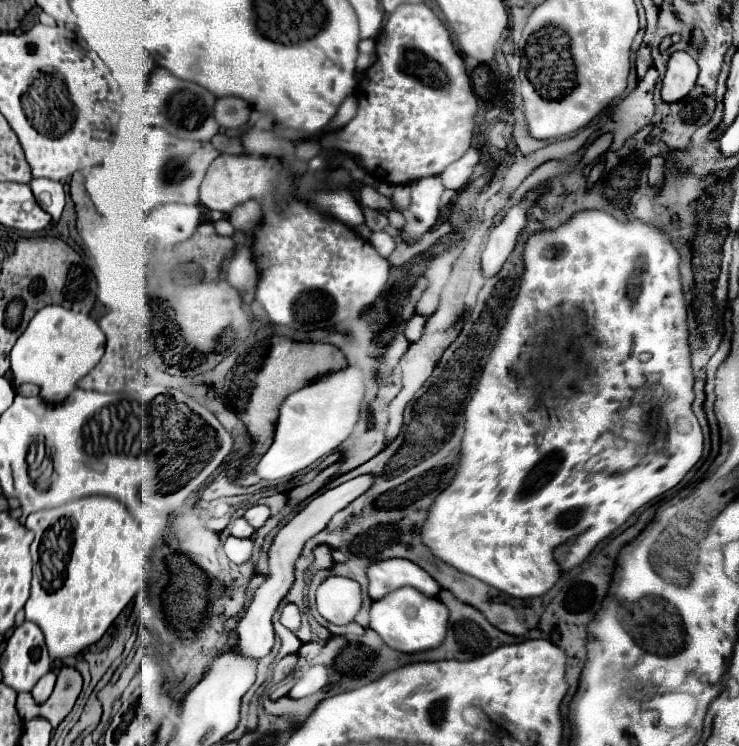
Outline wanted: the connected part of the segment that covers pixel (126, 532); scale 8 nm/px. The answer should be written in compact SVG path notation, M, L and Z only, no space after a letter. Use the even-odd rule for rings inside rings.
M33 492L33 496L25 500L25 508L21 508L23 514L27 516L25 526L35 532L35 540L31 544L33 582L31 582L31 596L25 604L25 616L29 622L37 622L37 626L45 636L49 656L57 660L77 656L87 646L95 644L107 632L107 628L119 616L119 612L145 586L149 548L143 546L141 532L133 516L115 498L87 496L51 510L45 510L45 504L49 504L49 492Z

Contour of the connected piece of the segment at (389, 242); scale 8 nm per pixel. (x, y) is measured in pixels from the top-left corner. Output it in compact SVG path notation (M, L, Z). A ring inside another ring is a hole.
M379 230L379 232L371 232L369 242L371 242L373 248L379 252L379 256L385 256L385 258L395 250L395 238L389 236L389 234L383 232L383 230Z

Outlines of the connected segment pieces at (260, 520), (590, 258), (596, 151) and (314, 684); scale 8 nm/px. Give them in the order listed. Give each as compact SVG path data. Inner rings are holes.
M251 506L245 510L243 518L253 526L253 528L259 528L265 524L265 520L269 518L269 508L267 506Z
M581 210L573 214L565 224L557 226L555 230L533 232L527 238L525 248L523 248L525 270L521 276L519 292L513 299L513 306L507 314L503 328L499 330L499 336L483 368L477 390L465 408L465 436L463 436L463 444L459 452L461 458L457 464L457 472L453 480L447 484L447 488L435 496L433 504L427 510L425 524L421 528L421 540L435 558L513 598L525 600L525 598L543 596L547 590L555 586L561 572L569 572L577 568L581 562L585 562L591 550L603 538L607 538L613 530L625 524L625 520L635 510L639 510L653 498L677 486L685 478L685 474L699 462L703 454L703 432L691 410L691 404L695 400L695 394L693 394L695 376L691 368L687 308L685 308L679 262L681 262L681 256L677 248L673 246L673 242L669 240L669 236L665 236L665 232L661 232L653 224L645 224L643 220L617 220L615 216L609 216L607 212L601 212L601 210ZM605 388L621 388L621 392L617 392L617 400L623 402L625 408L623 408L623 414L617 414L617 418L622 417L621 419L627 420L627 422L621 420L623 422L621 438L623 438L623 466L629 466L629 468L605 468L605 452L601 452L601 446L599 446L601 440L597 440L597 432L593 432L593 408L597 408L597 400L605 396ZM664 404L667 408L667 424L669 424L667 438L659 452L646 450L653 444L654 438L650 432L645 432L648 423L642 422L648 422L651 411ZM573 524L577 524L577 536L585 530L591 530L591 540L575 540L577 536L573 536Z
M601 134L601 136L587 148L587 152L585 152L583 160L581 160L581 166L587 166L589 162L595 162L601 154L605 154L605 152L609 150L611 142L613 142L613 136L609 136L609 134Z
M311 666L291 688L289 698L305 698L315 694L327 684L327 668L325 666Z

